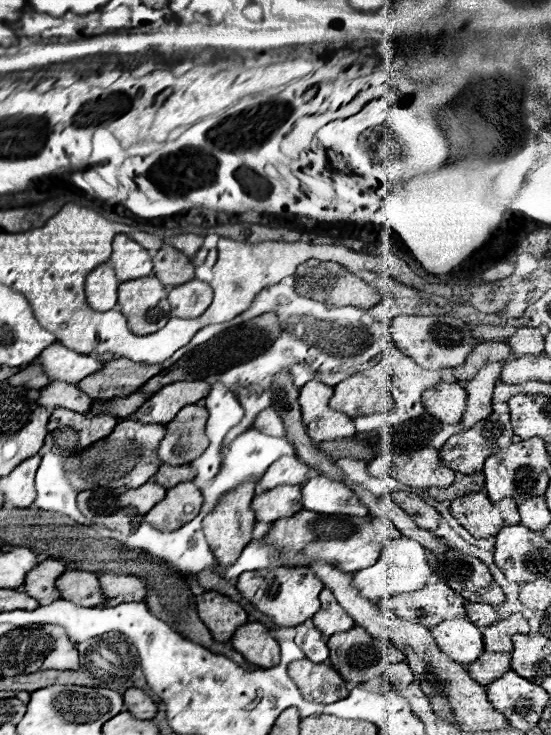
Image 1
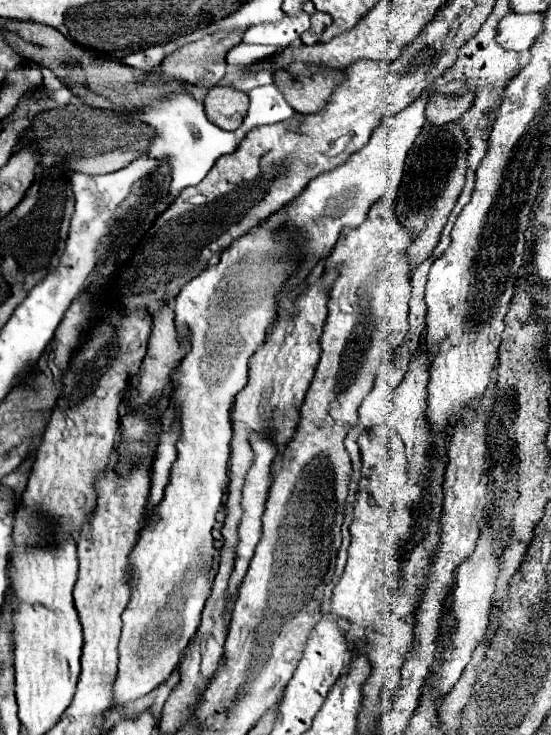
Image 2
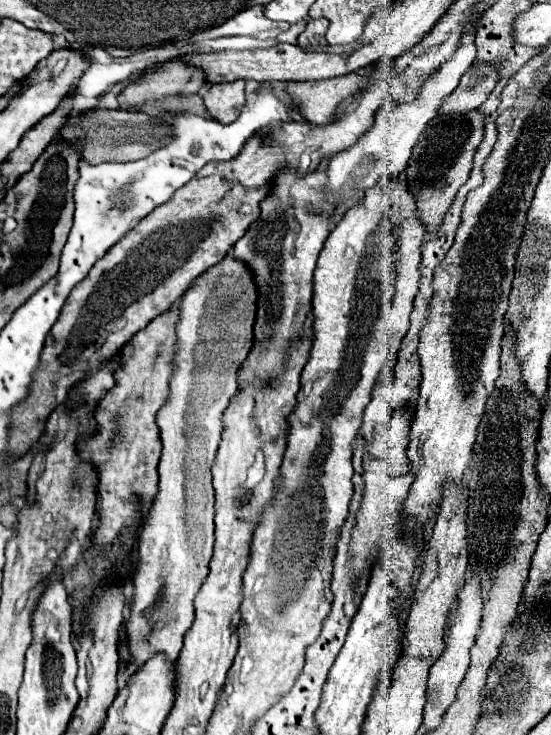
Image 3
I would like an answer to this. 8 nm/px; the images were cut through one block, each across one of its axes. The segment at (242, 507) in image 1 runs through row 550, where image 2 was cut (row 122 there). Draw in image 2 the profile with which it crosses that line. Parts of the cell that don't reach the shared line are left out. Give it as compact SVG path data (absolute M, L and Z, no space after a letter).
M214 86L204 98L206 116L222 130L236 130L248 112L248 94L232 86Z

